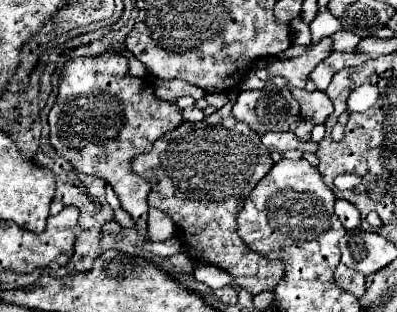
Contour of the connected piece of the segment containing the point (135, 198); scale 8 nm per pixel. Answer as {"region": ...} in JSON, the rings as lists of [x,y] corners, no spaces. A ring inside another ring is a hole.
{"region":[[[103,53],[99,57],[73,59],[73,61],[65,63],[63,77],[59,83],[57,103],[53,105],[53,109],[49,113],[49,127],[51,127],[49,137],[51,137],[51,145],[55,147],[55,151],[61,157],[69,159],[81,173],[101,177],[115,189],[115,193],[121,201],[121,207],[127,213],[131,213],[131,217],[139,225],[139,233],[145,235],[145,221],[147,221],[147,209],[149,209],[147,193],[149,193],[151,185],[131,171],[129,161],[135,155],[149,151],[153,141],[157,141],[161,135],[165,135],[173,127],[177,127],[181,121],[183,121],[181,109],[175,103],[157,99],[153,93],[151,81],[129,75],[129,63],[123,55]]]}

